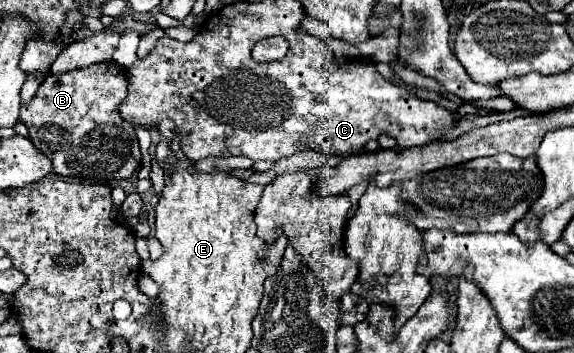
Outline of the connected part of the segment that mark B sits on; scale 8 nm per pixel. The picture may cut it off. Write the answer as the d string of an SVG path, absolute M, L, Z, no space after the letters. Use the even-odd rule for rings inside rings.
M99 62L89 68L77 68L65 74L49 74L39 86L37 94L21 106L21 122L29 128L29 140L33 146L53 162L57 176L81 178L89 184L107 184L111 180L129 178L141 166L141 150L133 126L127 126L119 118L117 106L127 94L127 72L119 64Z

